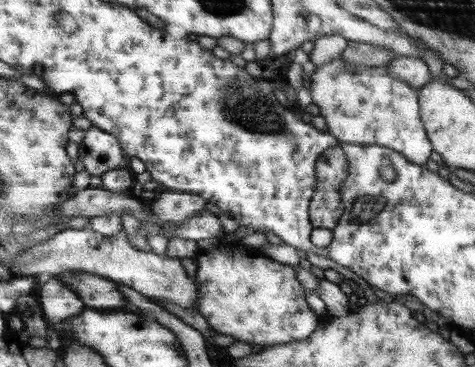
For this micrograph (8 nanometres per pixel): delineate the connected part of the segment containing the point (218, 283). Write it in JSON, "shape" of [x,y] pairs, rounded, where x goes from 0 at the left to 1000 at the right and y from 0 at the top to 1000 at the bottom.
{"shape":[[[499,659],[469,662],[457,673],[425,684],[419,678],[408,698],[415,711],[411,768],[415,777],[415,817],[411,842],[429,861],[448,902],[493,918],[495,929],[552,940],[554,951],[589,937],[617,935],[651,924],[667,902],[674,864],[644,826],[640,777],[625,755],[623,733],[608,722],[577,711],[539,678],[520,676]]]}

